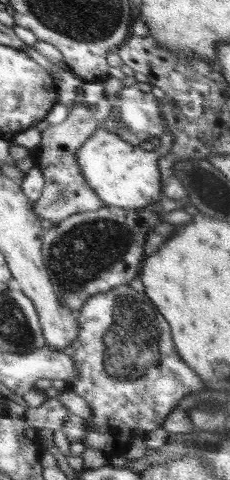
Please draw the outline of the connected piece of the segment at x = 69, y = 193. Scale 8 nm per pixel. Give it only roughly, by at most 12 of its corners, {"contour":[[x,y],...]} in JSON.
{"contour":[[89,106],[41,130],[35,212],[52,223],[105,206],[77,154],[98,128]]}

